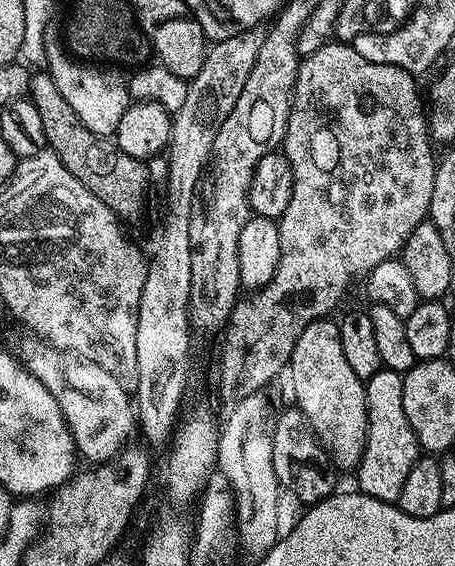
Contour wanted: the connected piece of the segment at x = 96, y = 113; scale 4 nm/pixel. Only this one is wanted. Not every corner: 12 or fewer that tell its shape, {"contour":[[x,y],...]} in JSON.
{"contour":[[45,34],[46,71],[93,134],[133,102],[118,71],[76,62]]}

